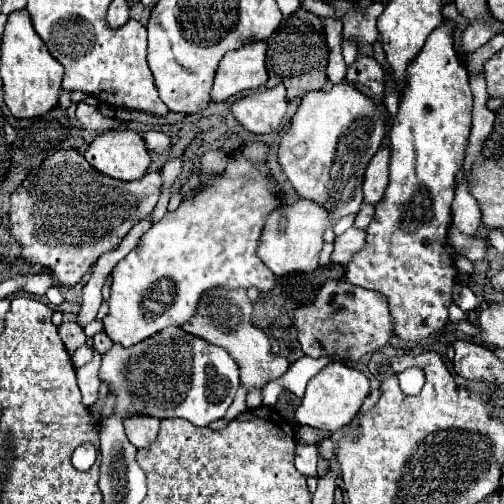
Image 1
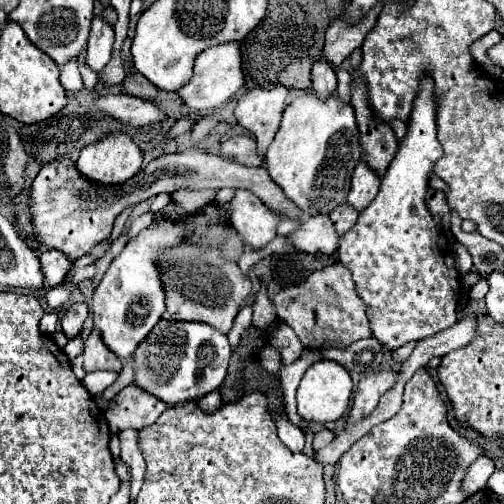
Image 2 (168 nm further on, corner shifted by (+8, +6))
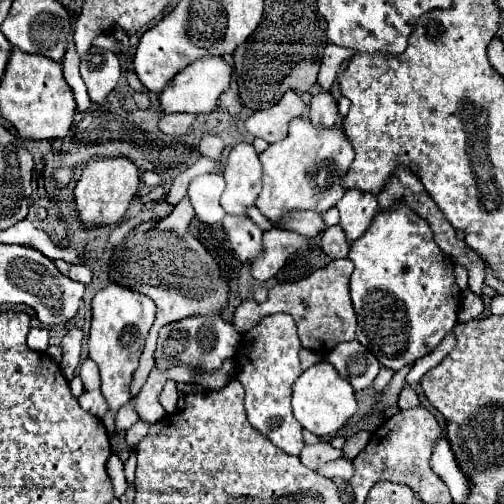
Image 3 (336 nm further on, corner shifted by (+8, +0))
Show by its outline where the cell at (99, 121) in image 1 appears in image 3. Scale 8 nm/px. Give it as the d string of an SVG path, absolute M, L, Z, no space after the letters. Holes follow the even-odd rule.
M170 113L170 115L160 117L158 129L162 133L166 133L166 135L184 135L184 133L188 133L192 121L194 121L194 115L188 115L188 113Z

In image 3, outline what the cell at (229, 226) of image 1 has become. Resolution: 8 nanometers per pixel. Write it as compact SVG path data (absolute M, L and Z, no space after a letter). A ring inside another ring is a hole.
M110 281L92 299L92 327L88 337L88 355L100 367L102 395L108 401L108 411L102 417L102 421L108 431L116 427L116 413L130 399L128 385L134 369L138 367L138 359L154 319L156 319L156 305L152 303L150 297L138 291L132 291L124 285L118 285L114 281Z

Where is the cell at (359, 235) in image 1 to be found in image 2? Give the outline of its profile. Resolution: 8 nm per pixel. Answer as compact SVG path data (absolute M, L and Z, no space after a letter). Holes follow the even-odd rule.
M328 215L308 217L296 231L286 235L296 251L332 255L338 247L338 235Z

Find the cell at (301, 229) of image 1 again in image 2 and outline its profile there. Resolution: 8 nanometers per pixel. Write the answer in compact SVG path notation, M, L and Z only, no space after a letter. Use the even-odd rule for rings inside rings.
M236 189L230 207L232 227L254 249L262 249L276 237L276 225L282 219L282 215L270 211L260 199L254 197L252 191Z

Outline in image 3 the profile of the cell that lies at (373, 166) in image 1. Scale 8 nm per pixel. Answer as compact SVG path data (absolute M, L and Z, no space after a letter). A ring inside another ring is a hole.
M348 189L336 207L340 211L340 227L346 231L348 241L354 241L370 225L378 211L378 201L372 193Z

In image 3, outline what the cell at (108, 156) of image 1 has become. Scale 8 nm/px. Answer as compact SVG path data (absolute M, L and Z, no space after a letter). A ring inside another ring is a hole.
M92 157L74 187L74 199L78 203L80 219L86 225L108 225L124 217L132 197L138 191L140 171L128 157Z

